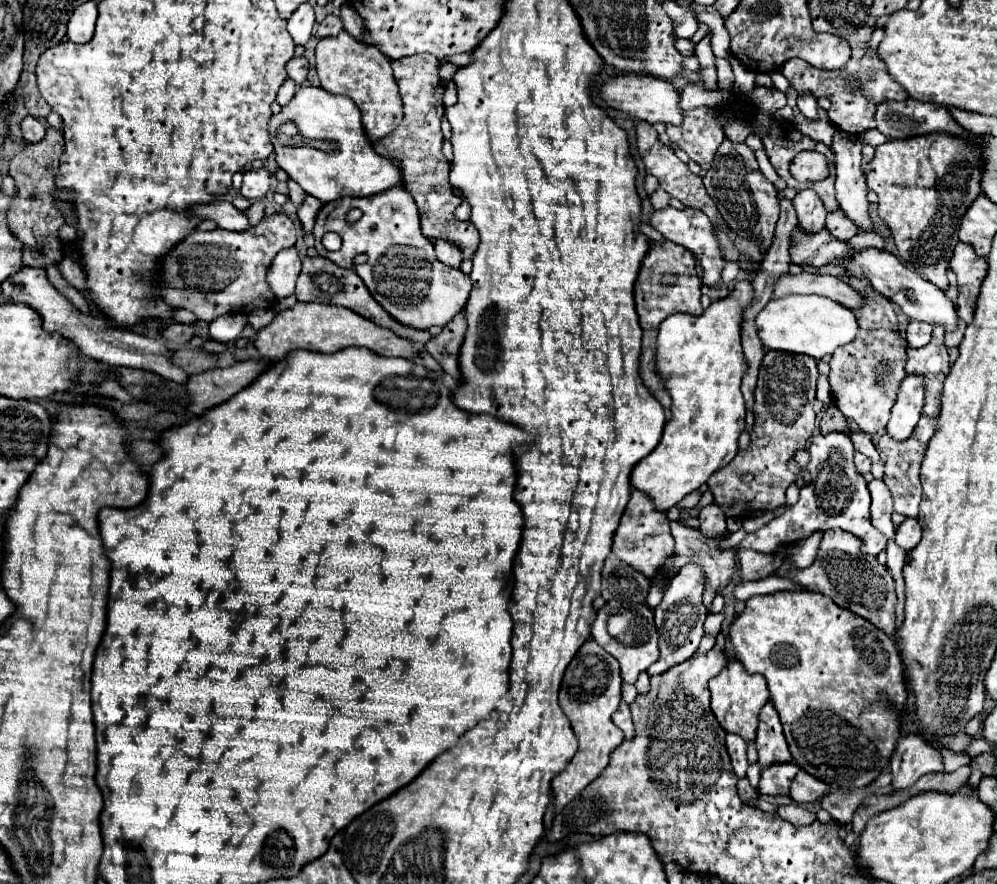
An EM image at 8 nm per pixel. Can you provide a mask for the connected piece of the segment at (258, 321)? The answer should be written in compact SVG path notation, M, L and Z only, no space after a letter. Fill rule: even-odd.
M258 308L258 310L254 310L254 312L248 316L248 322L252 324L254 330L260 330L260 328L264 328L266 324L270 324L272 318L274 318L274 312L272 312L270 308Z

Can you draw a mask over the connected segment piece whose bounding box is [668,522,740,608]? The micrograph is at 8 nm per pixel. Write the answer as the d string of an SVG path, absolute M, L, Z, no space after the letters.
M672 522L672 536L676 540L676 550L674 554L678 556L676 562L674 562L674 568L668 572L668 576L674 576L688 560L700 564L706 572L706 590L704 590L704 604L710 608L716 592L720 588L724 588L726 584L730 584L732 576L740 572L740 564L738 564L738 548L720 548L720 544L730 536L730 532L726 532L724 536L716 536L716 538L708 538L708 536L702 536L700 528L690 528L690 526L684 526L680 522Z

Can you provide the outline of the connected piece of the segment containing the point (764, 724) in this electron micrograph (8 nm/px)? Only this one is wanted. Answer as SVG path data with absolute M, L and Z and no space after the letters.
M766 702L766 706L760 712L760 724L756 734L756 750L758 750L758 766L768 768L782 762L790 762L790 750L782 732L782 724L778 718L776 708Z

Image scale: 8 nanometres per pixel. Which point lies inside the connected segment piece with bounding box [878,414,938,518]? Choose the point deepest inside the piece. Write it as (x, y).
(902, 459)

